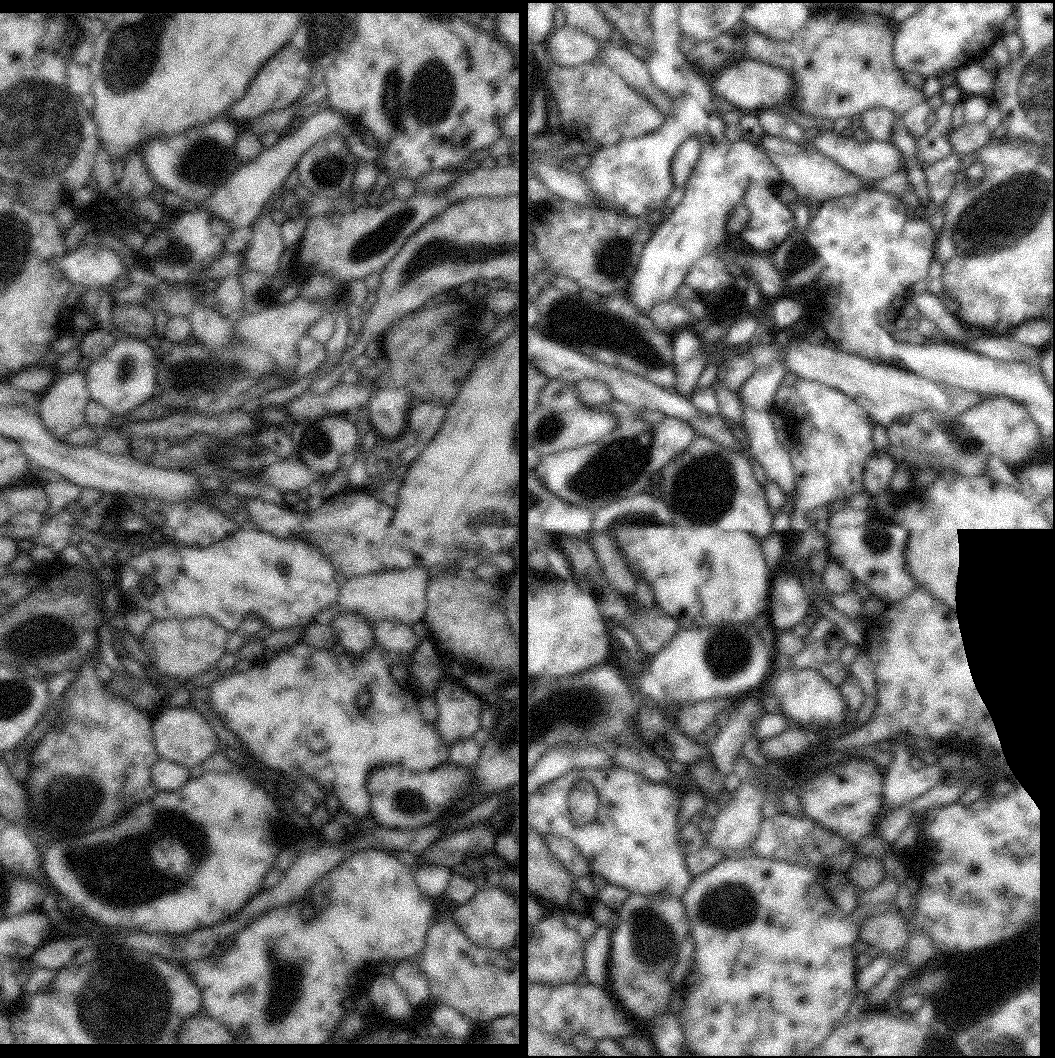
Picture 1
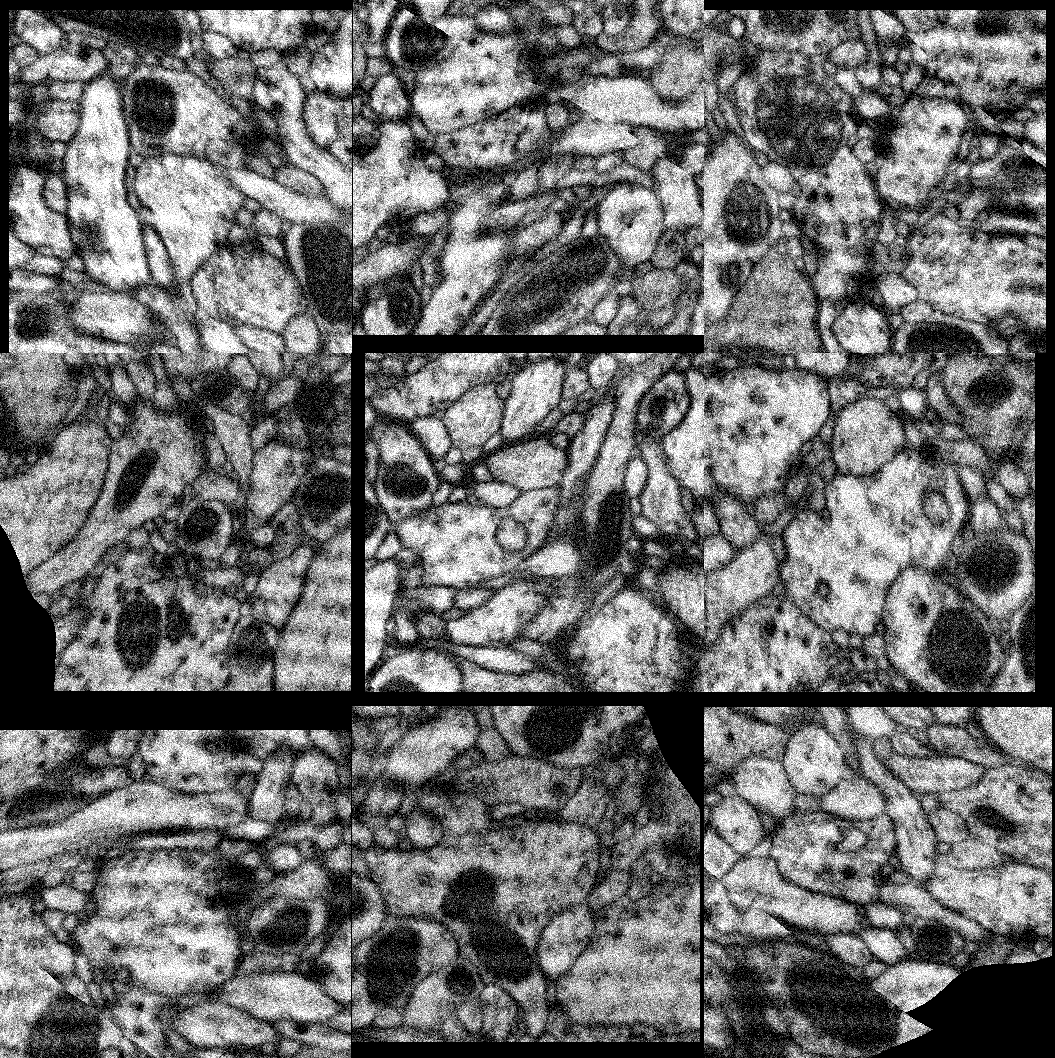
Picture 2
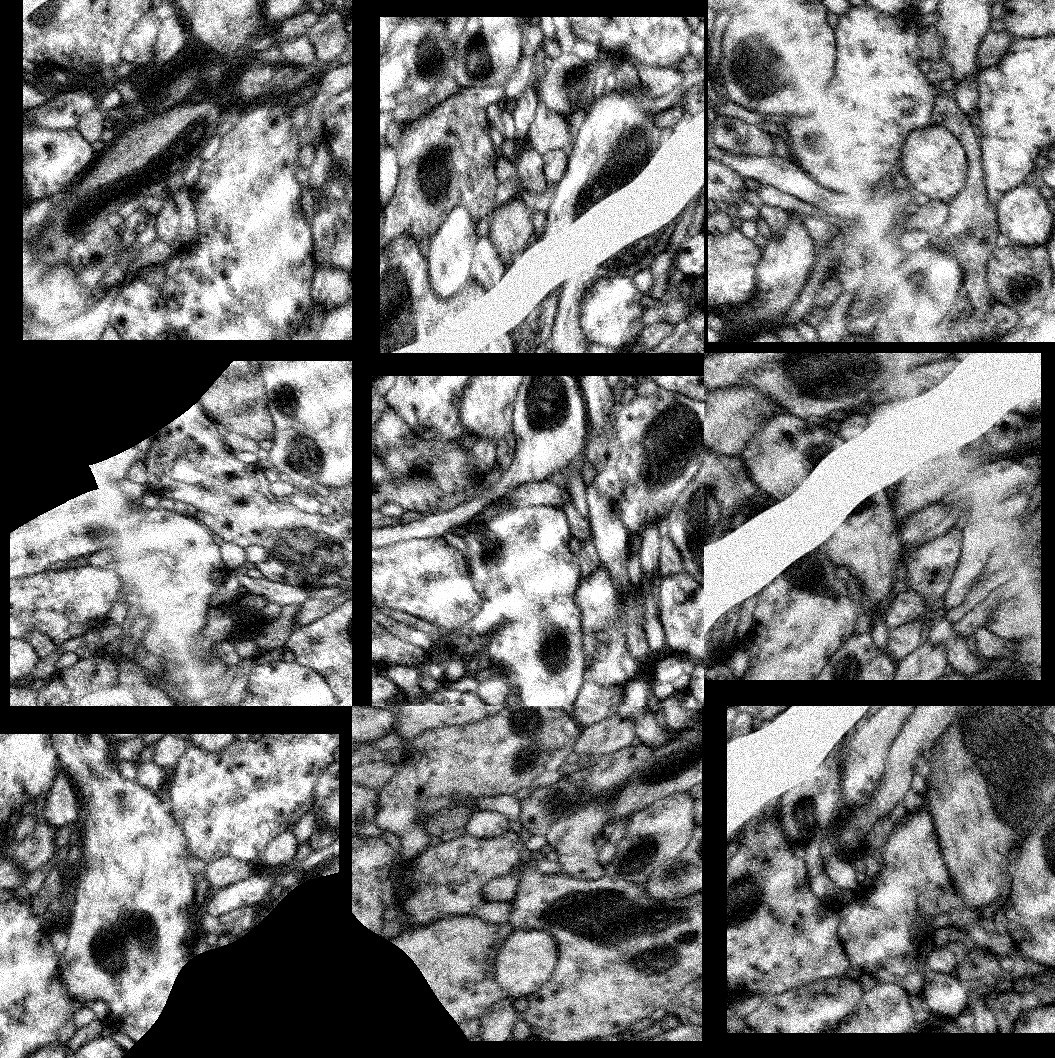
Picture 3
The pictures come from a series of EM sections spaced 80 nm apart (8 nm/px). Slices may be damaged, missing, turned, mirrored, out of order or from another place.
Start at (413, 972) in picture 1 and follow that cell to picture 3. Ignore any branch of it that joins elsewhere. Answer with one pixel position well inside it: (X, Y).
(221, 872)

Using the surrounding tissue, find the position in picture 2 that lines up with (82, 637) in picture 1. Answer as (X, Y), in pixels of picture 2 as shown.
(955, 403)

